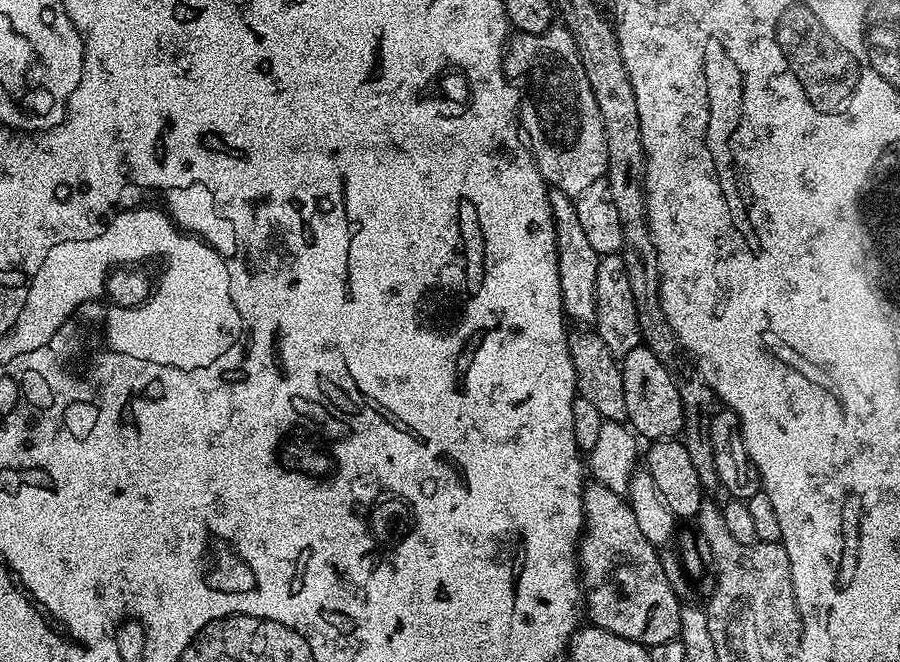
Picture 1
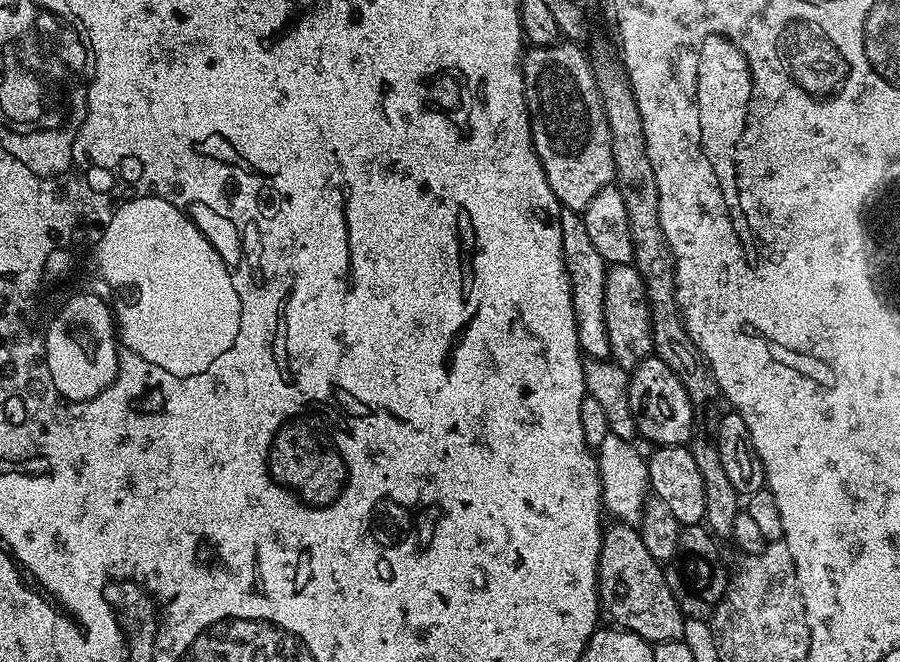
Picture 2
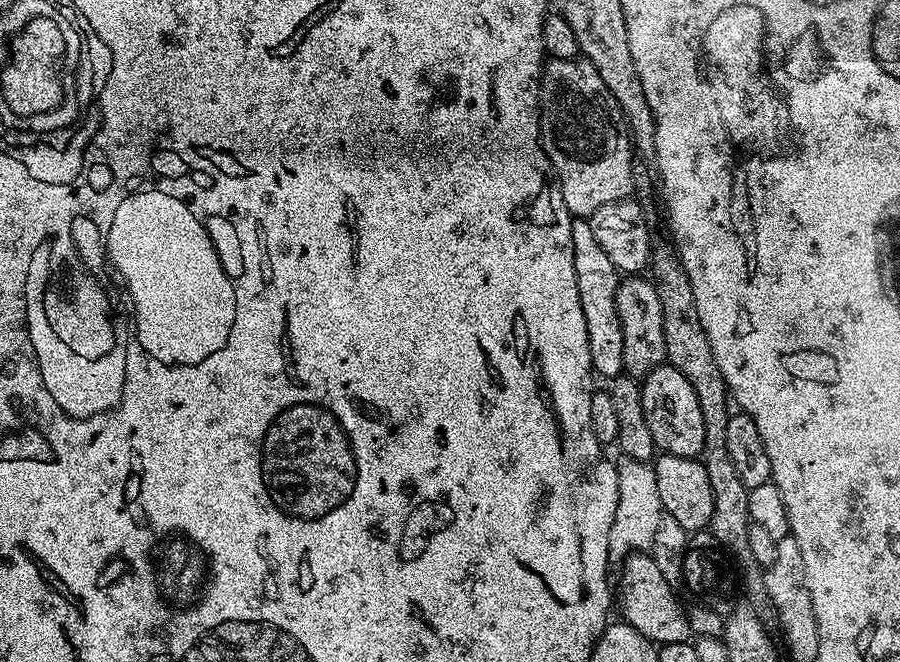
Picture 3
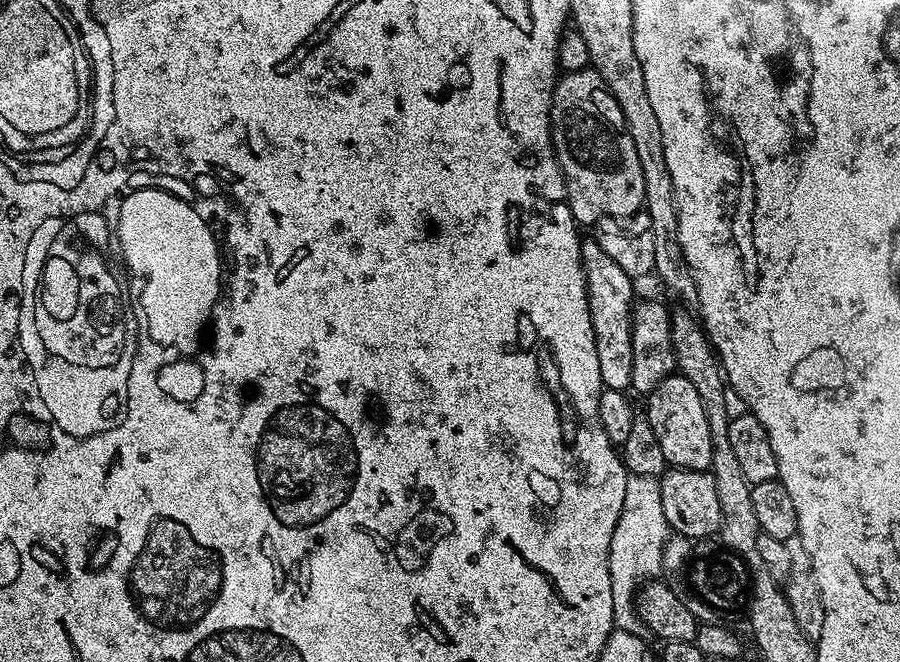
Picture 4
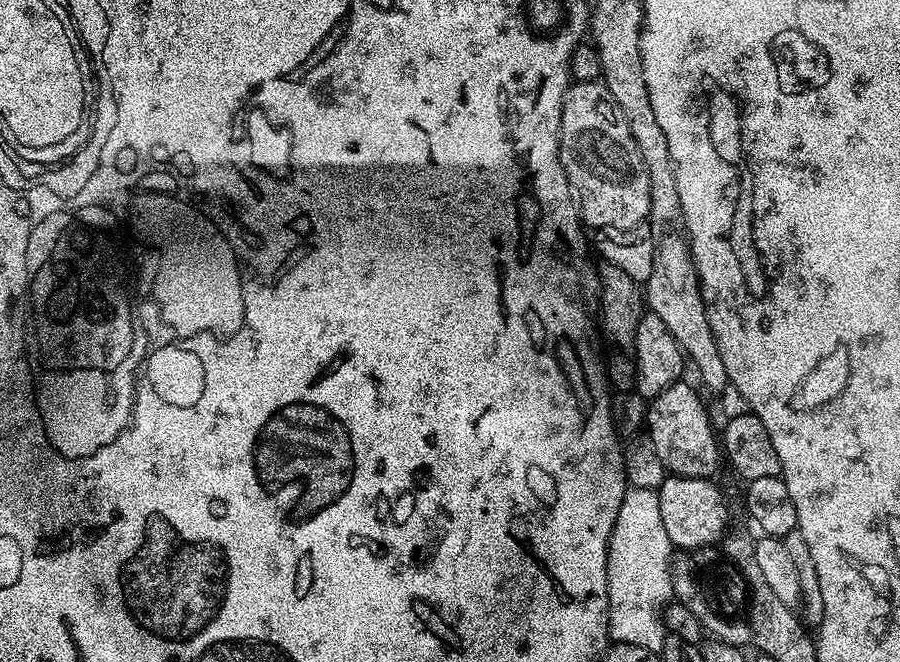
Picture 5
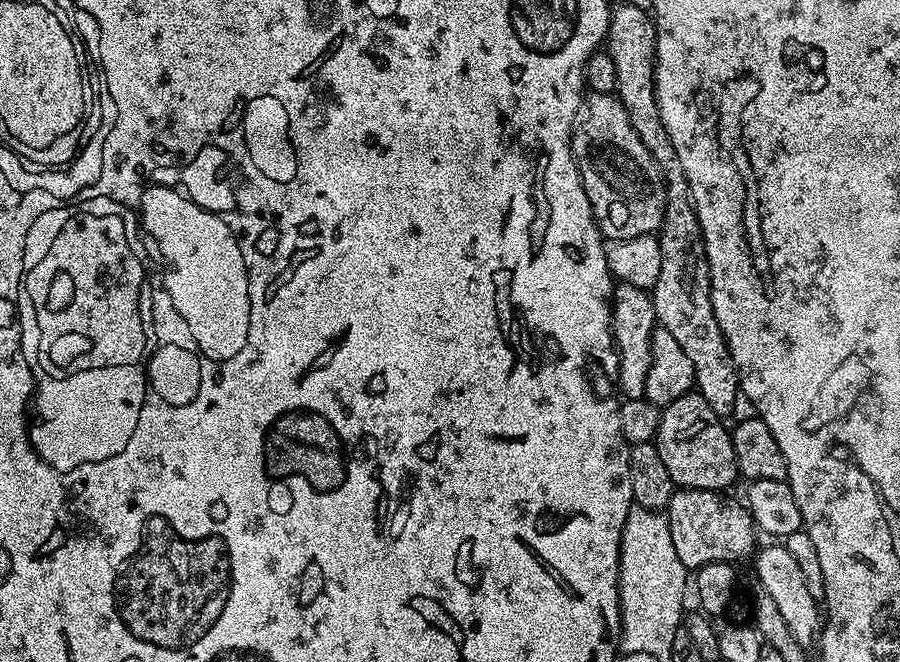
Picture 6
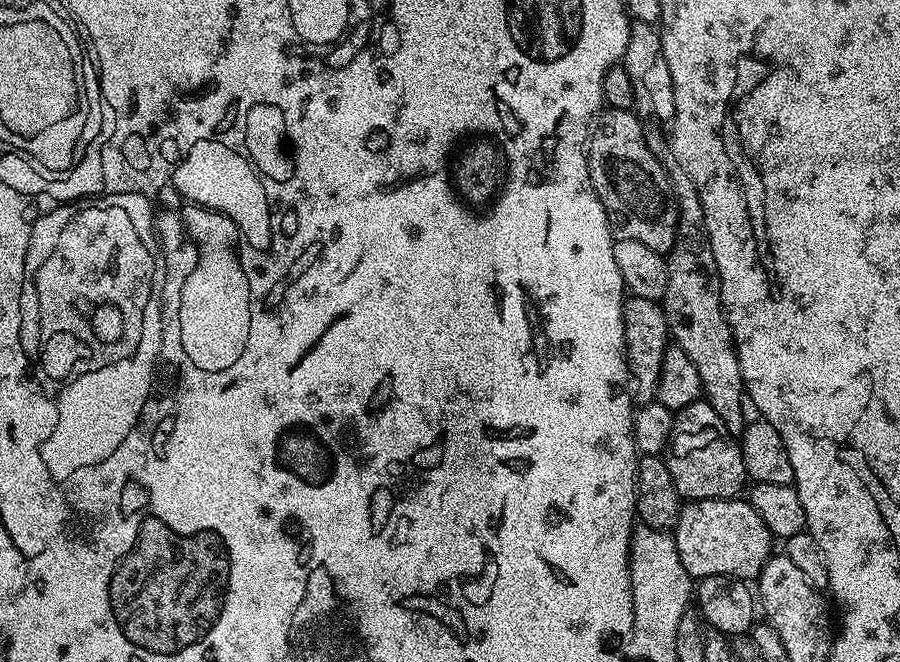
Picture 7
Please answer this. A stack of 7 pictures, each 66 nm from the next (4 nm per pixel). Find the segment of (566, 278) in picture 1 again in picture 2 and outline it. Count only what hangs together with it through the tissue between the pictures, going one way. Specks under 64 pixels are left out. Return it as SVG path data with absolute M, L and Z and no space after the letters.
M564 210L559 213L559 217L562 222L562 254L572 291L581 353L593 360L609 359L612 354L612 343L606 326L606 274L609 265L605 264L602 254L598 254L581 213Z

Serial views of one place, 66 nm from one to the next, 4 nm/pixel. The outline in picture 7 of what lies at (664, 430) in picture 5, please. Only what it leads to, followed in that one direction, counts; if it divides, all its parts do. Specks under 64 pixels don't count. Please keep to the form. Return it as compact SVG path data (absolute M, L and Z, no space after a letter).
M703 398L694 401L693 404L673 415L666 452L670 478L674 478L674 486L685 501L730 500L739 497L745 491L748 471L742 462L742 450L737 437L726 430L714 406L710 406Z

